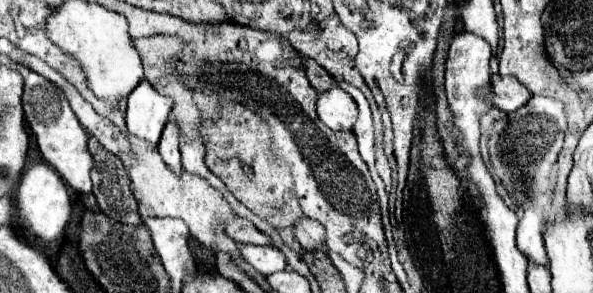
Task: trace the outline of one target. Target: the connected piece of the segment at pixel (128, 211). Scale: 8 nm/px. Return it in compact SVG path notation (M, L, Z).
M95 137L89 139L89 151L95 159L91 179L99 209L119 223L141 225L137 201L129 187L131 181L121 159L105 151Z

